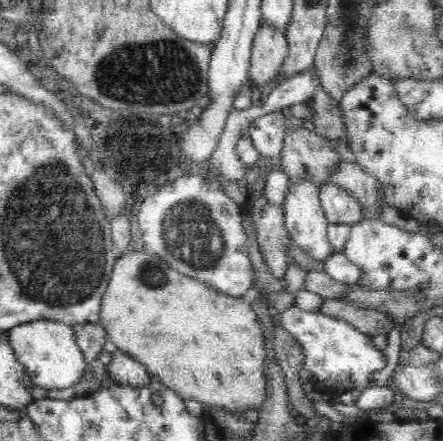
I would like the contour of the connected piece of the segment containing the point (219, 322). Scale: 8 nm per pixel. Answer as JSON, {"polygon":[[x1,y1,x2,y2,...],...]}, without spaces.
{"polygon":[[144,247,139,251,126,250,117,258,117,262,113,266,109,286,107,286,107,291,102,299,99,324,105,329,106,335,117,346,119,351,127,353,133,359,137,359,141,364,144,364,152,378,161,381,165,386,179,394,179,396,182,396,184,399,197,400,197,402,201,402,207,409,213,406,222,406,225,410,232,412,232,414,239,416,243,420,253,423,258,420,259,410,257,411,257,409,261,408,267,392,267,385,265,385,265,364,267,364,267,357,265,357,265,335,263,327,259,324,257,312,243,298,234,298,223,292,218,292,207,283,173,270,160,256,153,254,153,252]]}

